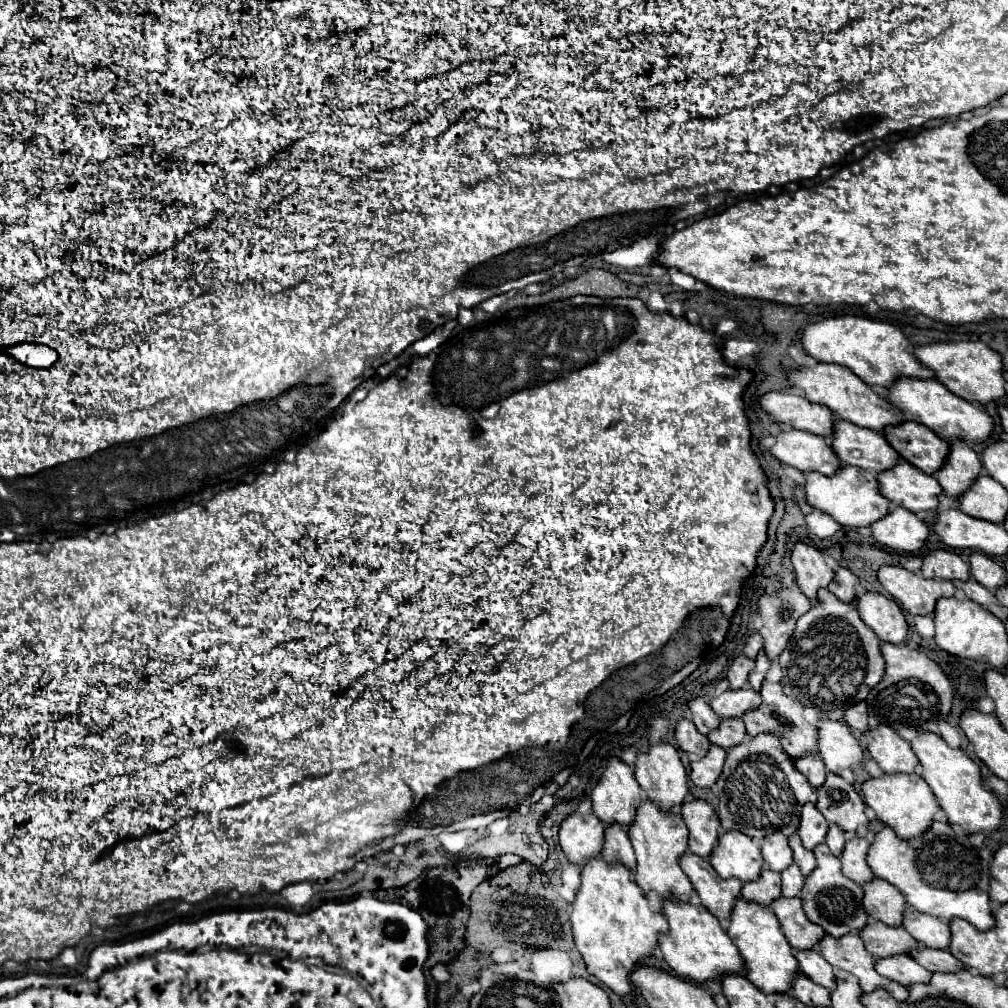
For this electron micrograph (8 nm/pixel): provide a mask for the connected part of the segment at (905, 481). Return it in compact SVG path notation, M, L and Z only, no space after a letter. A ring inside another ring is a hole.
M907 460L895 464L893 470L881 472L879 484L881 494L889 502L895 506L905 506L915 514L935 510L939 506L939 494L943 492L933 476L921 472Z

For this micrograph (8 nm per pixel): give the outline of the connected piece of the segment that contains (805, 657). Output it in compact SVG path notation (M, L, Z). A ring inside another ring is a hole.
M829 590L819 592L819 602L797 620L797 628L779 656L783 686L791 696L819 710L825 718L839 718L843 712L867 698L869 690L883 678L885 660L879 652L881 640L859 618L853 604L845 604Z

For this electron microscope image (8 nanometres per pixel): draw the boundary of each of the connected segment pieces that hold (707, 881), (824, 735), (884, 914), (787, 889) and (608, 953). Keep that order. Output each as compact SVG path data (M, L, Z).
M685 854L685 860L681 860L681 868L703 900L703 906L709 908L715 918L727 920L733 912L735 902L741 898L741 880L719 878L719 874L707 860L691 854Z
M821 720L819 726L819 754L829 772L841 774L863 760L859 740L843 722Z
M873 878L865 888L865 910L873 920L879 920L887 926L901 926L905 914L905 896L881 878Z
M791 864L785 872L781 872L781 880L783 880L783 896L785 898L793 898L799 894L799 890L803 888L805 876L801 874L801 870L797 868L797 864Z
M599 858L585 864L581 870L581 888L571 904L571 926L587 972L611 988L627 1006L635 1006L629 974L635 966L641 966L645 958L653 956L657 938L659 934L667 934L669 924L663 916L649 910L645 894L633 880L633 872L621 868L621 864L605 864L605 860Z

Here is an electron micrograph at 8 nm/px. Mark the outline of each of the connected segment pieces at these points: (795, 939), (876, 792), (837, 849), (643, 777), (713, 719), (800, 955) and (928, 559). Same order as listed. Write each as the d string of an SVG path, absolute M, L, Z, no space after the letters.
M781 896L781 900L775 900L769 908L779 918L783 934L795 950L813 950L825 938L825 930L805 916L799 898L785 900Z
M883 774L881 778L869 778L863 784L863 800L875 810L877 818L885 826L893 828L895 834L903 840L923 834L931 826L933 816L939 812L935 794L917 774Z
M829 826L829 832L827 832L827 846L831 848L831 852L835 854L835 856L841 856L841 852L843 852L843 846L845 846L845 840L847 840L847 836L841 832L841 828L837 828L837 826Z
M661 742L651 746L649 754L639 754L635 778L647 798L665 812L681 806L689 794L687 770L671 744Z
M701 696L701 698L695 698L691 704L689 704L689 708L691 708L691 720L693 720L693 724L697 726L697 730L701 732L701 734L709 734L711 730L715 730L717 726L719 726L719 716L713 712L713 708L709 706L709 702L707 702L707 698L705 696Z
M815 950L815 952L797 952L797 960L801 966L801 972L813 980L815 984L833 990L835 988L835 970L831 964L827 964L823 960L823 956Z
M933 550L923 558L921 568L923 578L937 578L937 580L969 580L969 566L949 550Z

